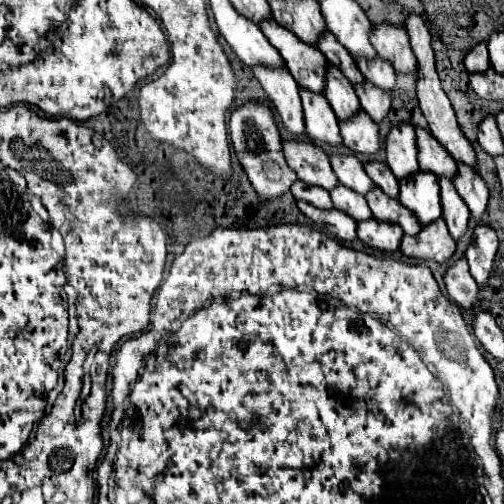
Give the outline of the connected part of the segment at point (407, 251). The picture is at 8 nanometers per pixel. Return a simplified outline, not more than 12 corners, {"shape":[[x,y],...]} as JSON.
{"shape":[[443,219],[405,235],[401,253],[447,263],[455,253]]}

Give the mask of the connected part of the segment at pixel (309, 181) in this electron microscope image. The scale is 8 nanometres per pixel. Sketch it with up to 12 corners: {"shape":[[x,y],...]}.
{"shape":[[283,141],[287,163],[305,185],[327,191],[339,181],[311,141]]}

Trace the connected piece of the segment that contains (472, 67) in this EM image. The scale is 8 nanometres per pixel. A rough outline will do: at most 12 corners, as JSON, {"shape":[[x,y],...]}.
{"shape":[[479,43],[465,57],[465,69],[483,73],[491,67],[487,45]]}

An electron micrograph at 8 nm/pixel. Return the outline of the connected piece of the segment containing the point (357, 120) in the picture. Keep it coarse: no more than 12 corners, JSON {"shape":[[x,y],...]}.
{"shape":[[361,111],[341,123],[345,147],[363,159],[381,151],[379,127]]}

